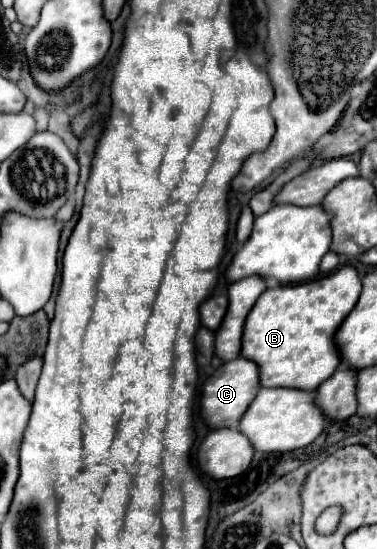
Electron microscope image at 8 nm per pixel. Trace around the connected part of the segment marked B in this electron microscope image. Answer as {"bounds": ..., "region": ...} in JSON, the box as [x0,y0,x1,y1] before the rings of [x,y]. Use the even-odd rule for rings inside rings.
{"bounds":[241,266,361,392],"region":[[[343,266],[303,284],[267,288],[251,308],[241,338],[241,356],[259,366],[261,386],[313,392],[325,382],[341,366],[333,334],[353,310],[359,292],[361,282],[353,266]]]}

